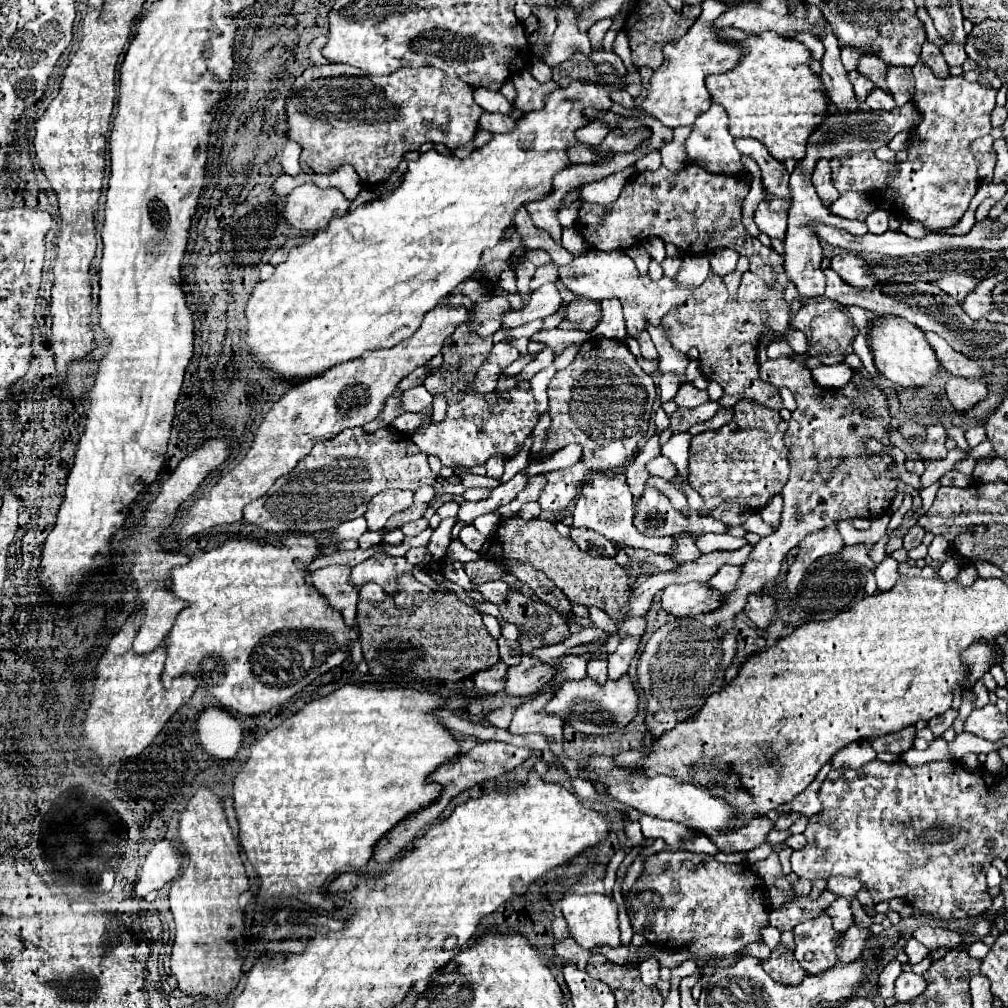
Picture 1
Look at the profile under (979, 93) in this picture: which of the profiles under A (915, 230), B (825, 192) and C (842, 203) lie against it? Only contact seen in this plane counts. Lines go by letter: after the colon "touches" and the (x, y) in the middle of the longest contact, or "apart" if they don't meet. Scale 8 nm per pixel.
A: touches (919, 222)
B: touches (831, 179)
C: touches (860, 192)

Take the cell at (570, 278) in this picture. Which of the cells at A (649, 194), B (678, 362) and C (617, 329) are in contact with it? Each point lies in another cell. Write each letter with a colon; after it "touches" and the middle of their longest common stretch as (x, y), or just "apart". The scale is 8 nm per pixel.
A: touches (606, 250)
B: touches (652, 325)
C: touches (621, 310)

